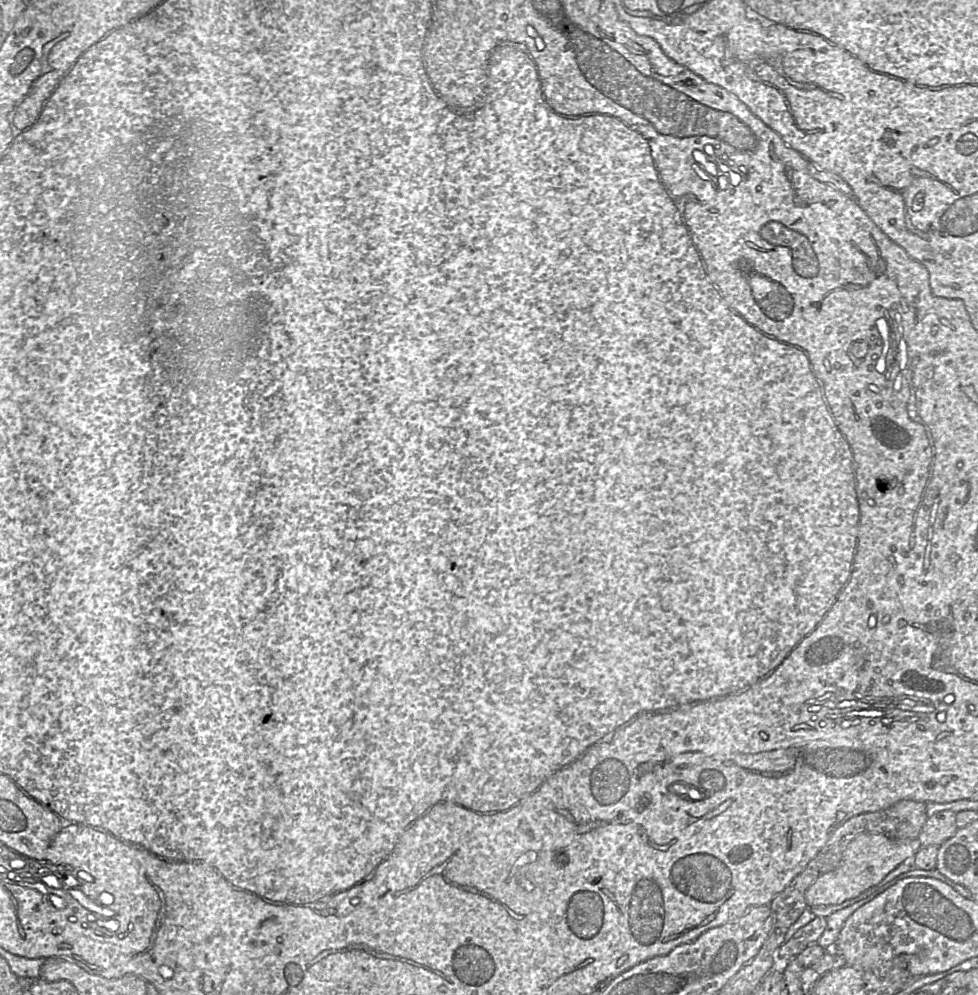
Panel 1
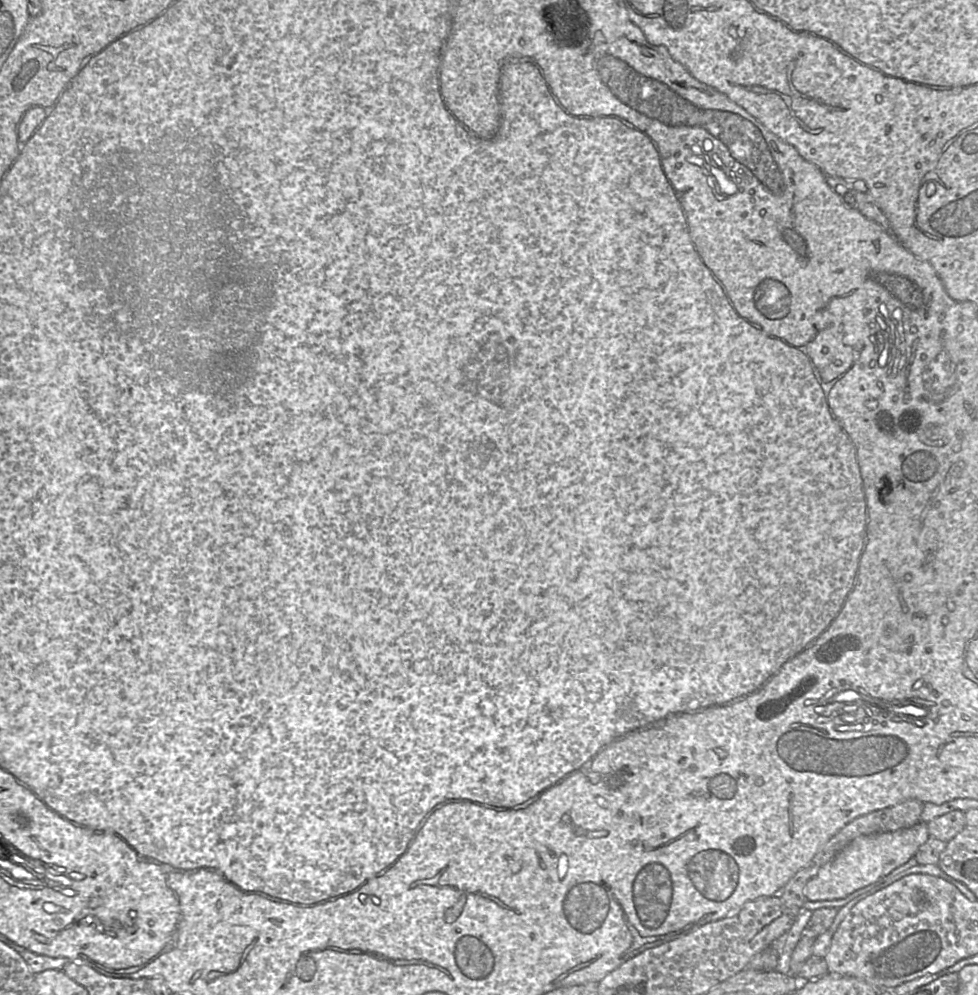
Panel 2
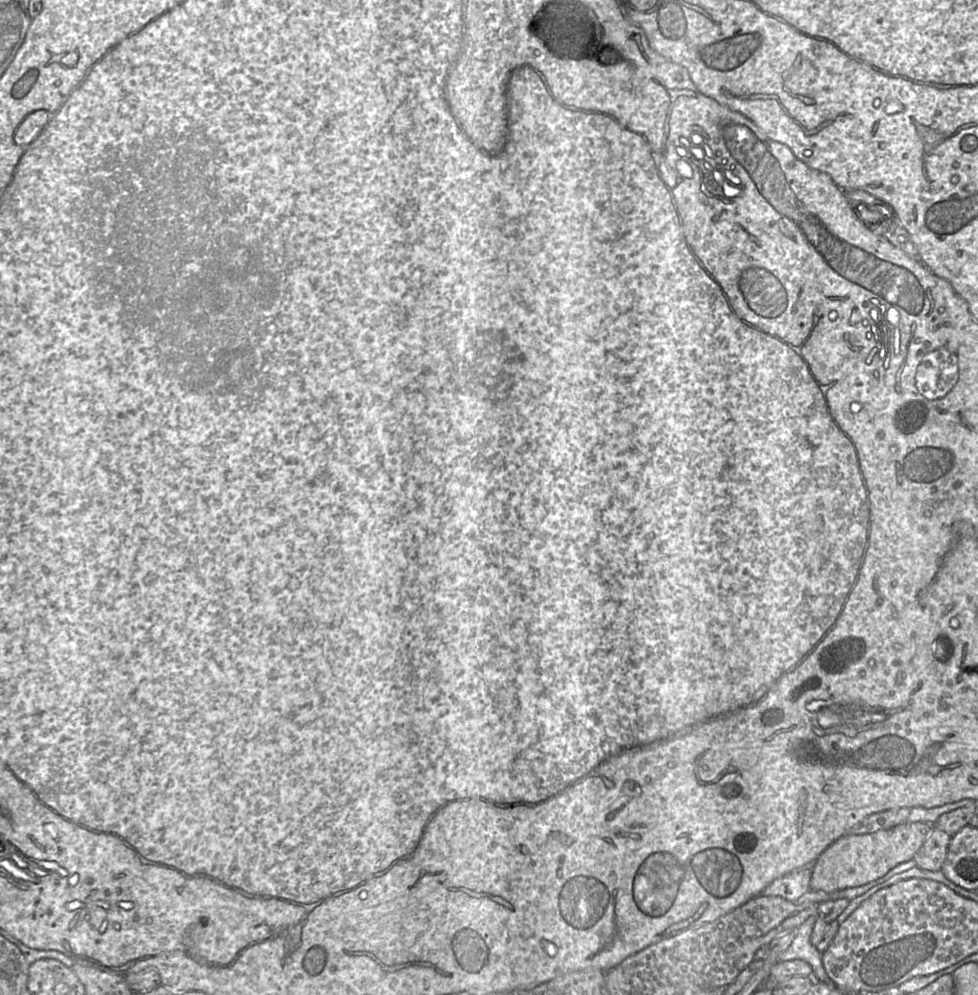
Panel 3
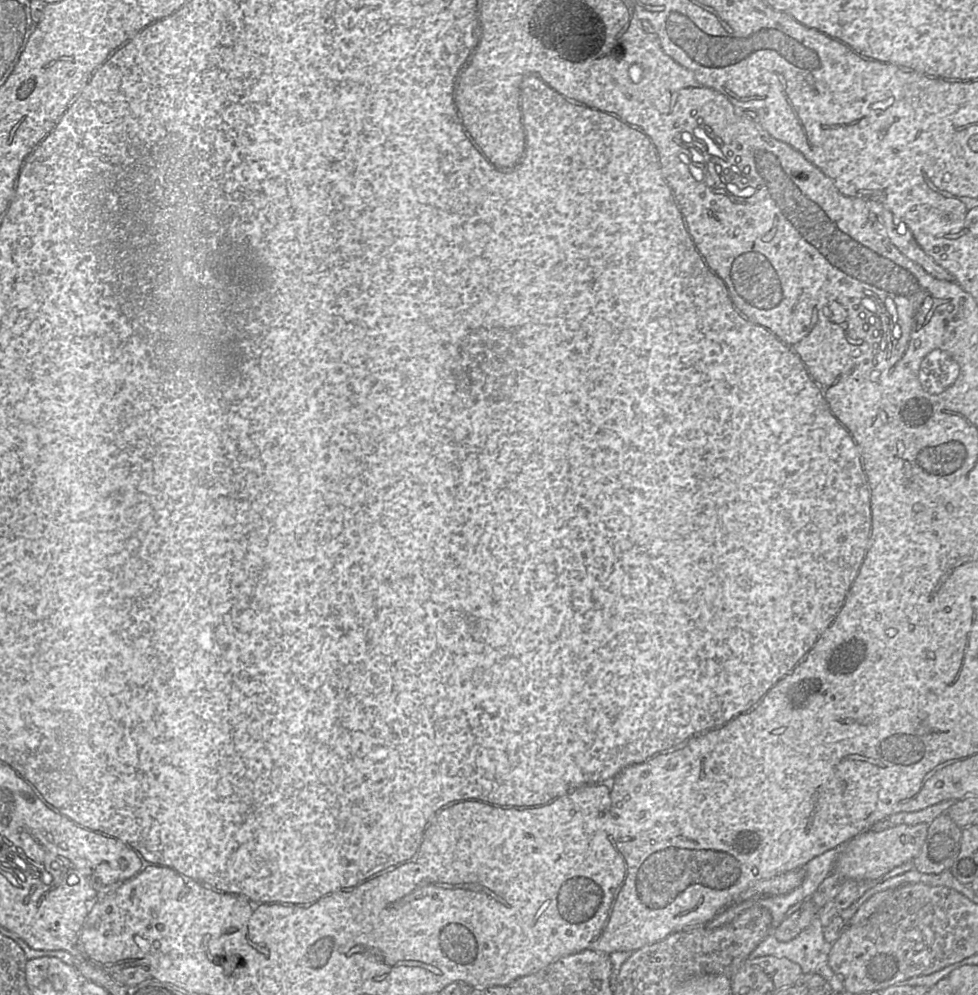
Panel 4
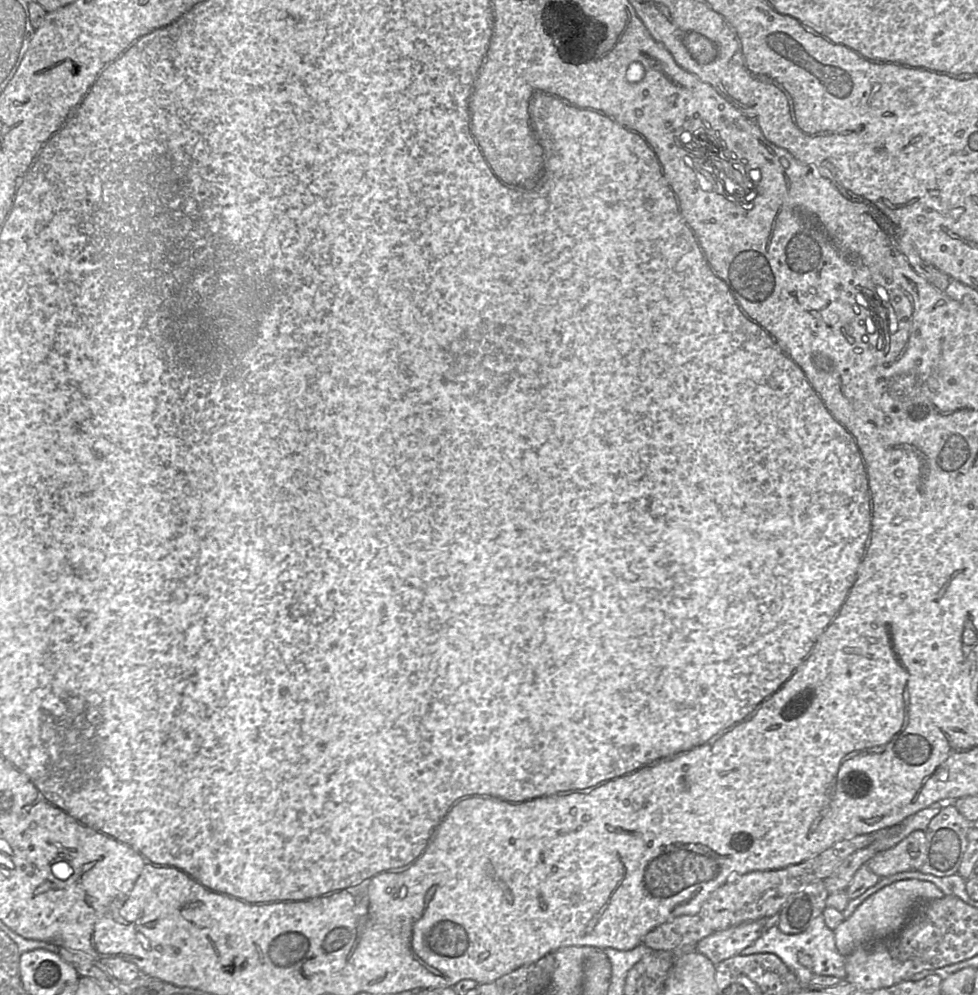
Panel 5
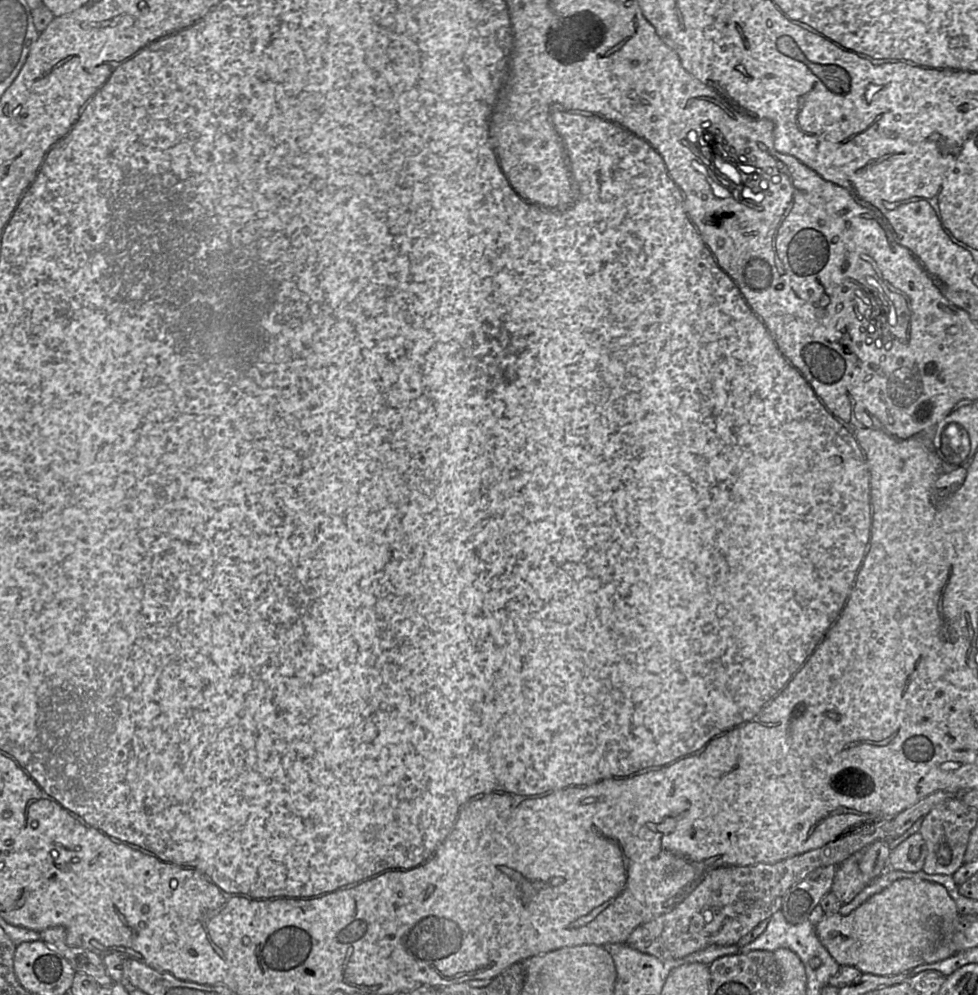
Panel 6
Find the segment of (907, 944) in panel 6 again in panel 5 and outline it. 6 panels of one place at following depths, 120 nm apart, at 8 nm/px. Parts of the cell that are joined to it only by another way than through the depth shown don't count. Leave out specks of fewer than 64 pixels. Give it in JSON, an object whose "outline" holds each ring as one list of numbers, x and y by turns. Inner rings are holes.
{"outline":[[918,879,899,880,884,886,863,901,833,930,838,952,846,957,863,944,892,938,902,929,919,904,943,896,944,893,936,885]]}

